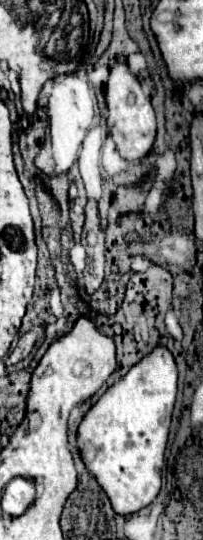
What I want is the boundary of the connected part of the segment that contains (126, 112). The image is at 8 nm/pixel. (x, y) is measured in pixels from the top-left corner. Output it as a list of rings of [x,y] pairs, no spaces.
[[[123,61],[113,63],[113,67],[109,71],[109,79],[105,83],[105,101],[107,101],[107,109],[109,109],[109,117],[107,117],[109,135],[113,137],[119,153],[127,161],[141,161],[143,157],[147,157],[147,153],[151,151],[153,141],[155,141],[155,111],[153,111],[151,101],[147,99],[141,83],[129,71],[127,63],[123,63]]]

